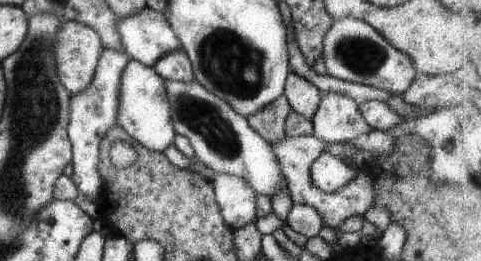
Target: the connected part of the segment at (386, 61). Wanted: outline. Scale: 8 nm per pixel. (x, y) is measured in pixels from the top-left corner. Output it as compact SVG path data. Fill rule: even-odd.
M351 17L332 22L322 39L321 55L329 76L388 91L390 95L400 95L406 91L410 81L416 77L416 71L407 55L394 49L376 29Z

